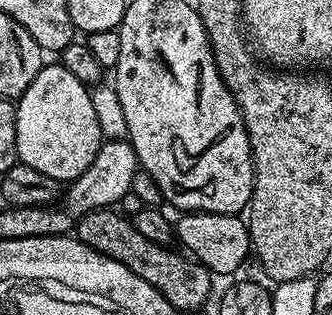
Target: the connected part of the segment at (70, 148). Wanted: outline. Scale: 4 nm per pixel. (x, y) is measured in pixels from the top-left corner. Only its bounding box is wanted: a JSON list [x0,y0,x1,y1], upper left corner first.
[16,63,104,183]

